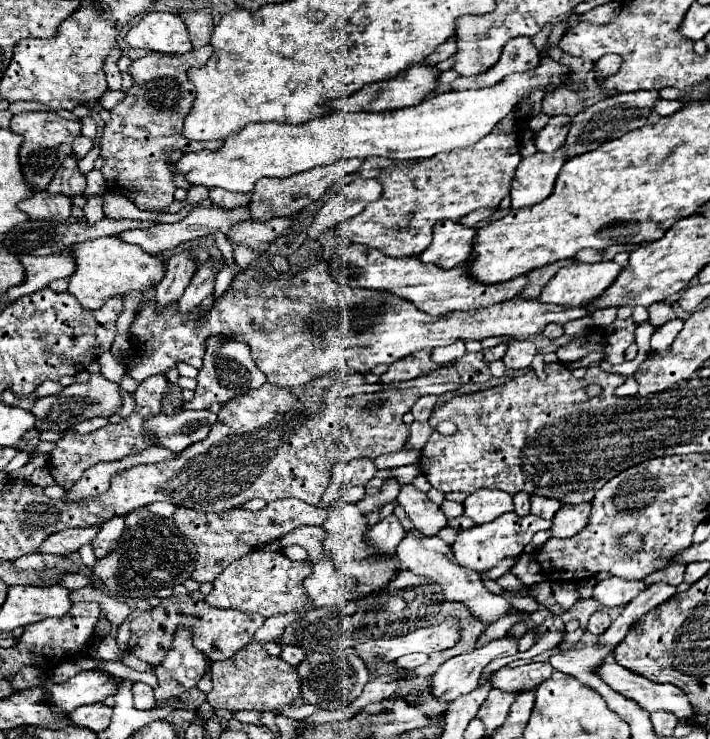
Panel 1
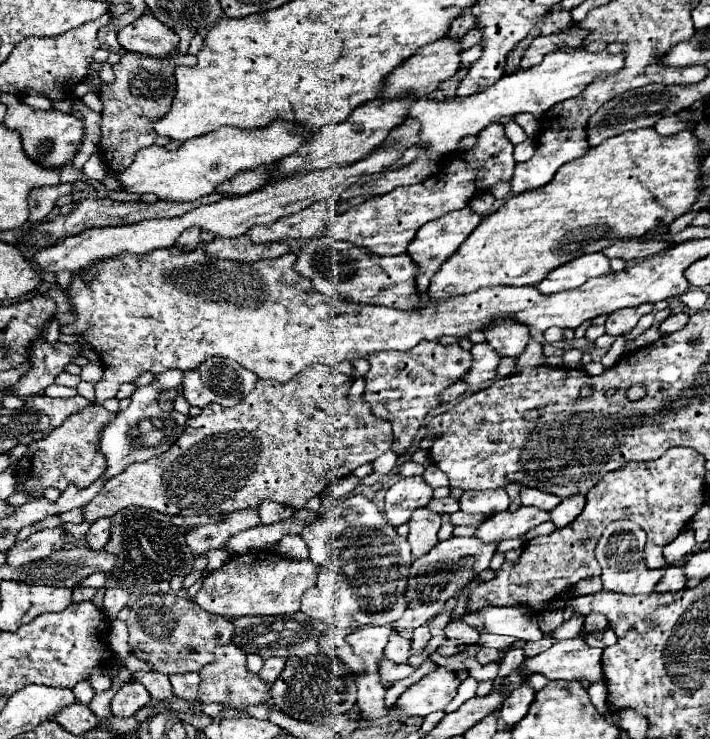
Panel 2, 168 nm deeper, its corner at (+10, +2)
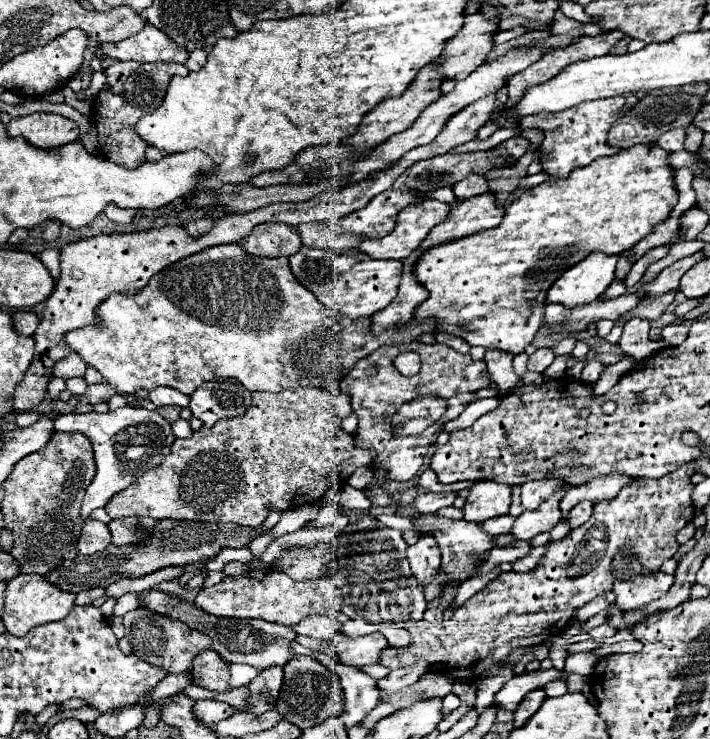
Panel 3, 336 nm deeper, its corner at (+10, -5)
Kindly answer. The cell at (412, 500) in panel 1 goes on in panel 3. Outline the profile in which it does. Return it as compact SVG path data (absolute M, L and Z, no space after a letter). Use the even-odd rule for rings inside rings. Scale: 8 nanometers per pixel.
M421 536L417 544L407 548L407 560L411 564L413 576L419 584L429 584L435 580L441 568L441 552L433 536Z

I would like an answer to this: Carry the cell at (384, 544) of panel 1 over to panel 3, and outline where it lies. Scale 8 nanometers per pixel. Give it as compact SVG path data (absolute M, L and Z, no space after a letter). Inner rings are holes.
M427 492L427 494L419 494L413 502L413 510L415 512L437 512L439 508L451 506L457 498L457 492Z

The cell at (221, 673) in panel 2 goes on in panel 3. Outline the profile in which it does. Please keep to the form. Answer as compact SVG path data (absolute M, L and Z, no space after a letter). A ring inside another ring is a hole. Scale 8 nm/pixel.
M215 650L199 652L193 658L193 682L197 686L215 690L215 692L227 692L229 690L229 666L225 666L225 660Z

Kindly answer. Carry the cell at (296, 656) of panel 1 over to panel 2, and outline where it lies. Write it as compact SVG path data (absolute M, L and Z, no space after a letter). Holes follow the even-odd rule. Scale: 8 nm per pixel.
M269 657L265 659L263 669L259 671L259 675L267 681L267 683L275 683L275 679L281 675L281 671L285 669L285 659L283 657Z

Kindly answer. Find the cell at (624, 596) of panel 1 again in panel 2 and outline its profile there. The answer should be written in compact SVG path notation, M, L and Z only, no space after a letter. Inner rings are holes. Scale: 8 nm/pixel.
M615 521L605 527L597 547L595 557L603 569L601 581L605 591L625 593L625 595L649 595L653 593L655 583L665 575L665 569L647 569L643 561L643 549L637 547L637 543L643 543L643 529L633 521Z

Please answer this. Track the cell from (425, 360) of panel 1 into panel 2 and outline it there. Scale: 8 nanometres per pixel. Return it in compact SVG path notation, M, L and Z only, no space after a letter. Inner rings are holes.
M421 341L409 351L385 351L373 353L367 357L371 369L365 375L367 387L363 399L371 405L371 413L393 423L393 451L397 455L405 453L411 447L411 441L417 435L417 429L423 427L425 415L439 405L439 393L461 379L471 367L469 351L463 351L459 343L441 345L431 341Z

